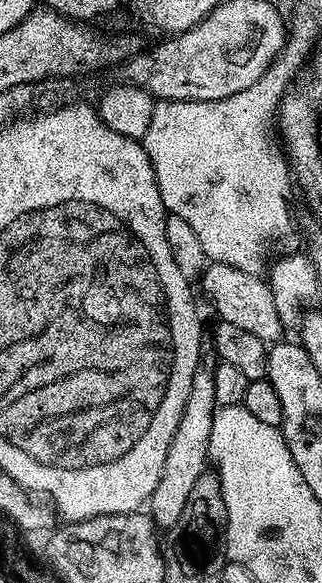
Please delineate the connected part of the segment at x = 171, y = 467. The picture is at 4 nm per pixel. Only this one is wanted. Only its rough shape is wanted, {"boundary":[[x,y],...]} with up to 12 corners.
{"boundary":[[203,352],[148,512],[168,531],[208,469],[216,357]]}

